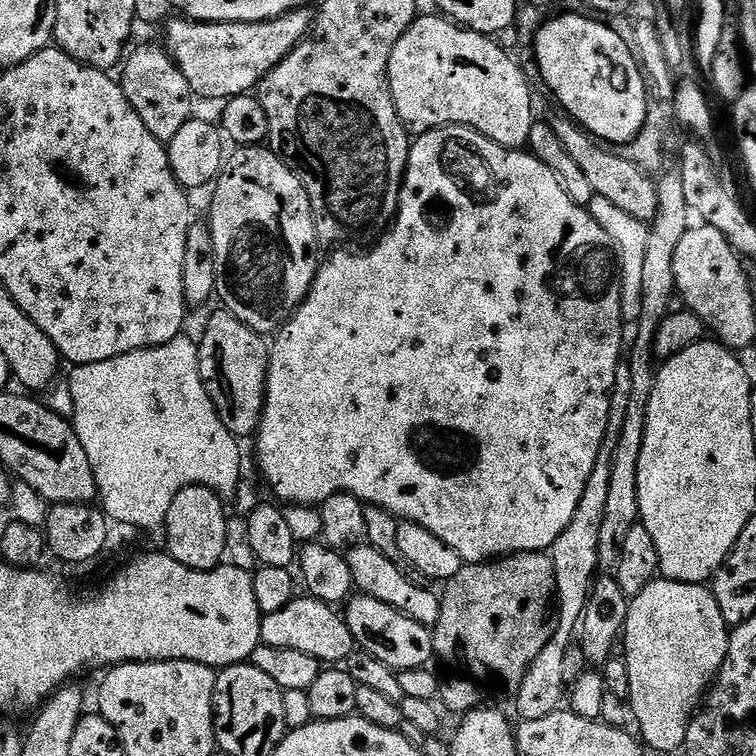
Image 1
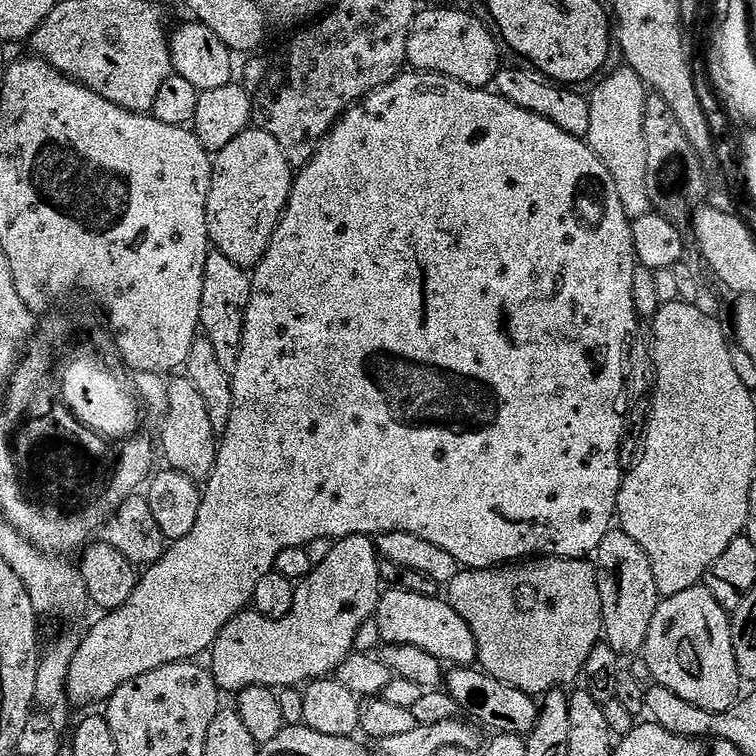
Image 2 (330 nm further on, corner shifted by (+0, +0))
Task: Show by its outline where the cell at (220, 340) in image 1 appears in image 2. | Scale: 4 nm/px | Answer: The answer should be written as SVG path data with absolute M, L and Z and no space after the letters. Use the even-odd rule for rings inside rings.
M212 250L206 258L204 285L202 286L202 306L200 307L200 326L203 335L214 346L218 354L218 366L230 374L238 366L244 337L244 319L252 293L252 278L245 269L239 268L230 258Z

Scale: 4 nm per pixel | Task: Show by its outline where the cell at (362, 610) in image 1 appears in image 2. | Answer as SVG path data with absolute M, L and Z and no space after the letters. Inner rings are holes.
M456 666L447 673L446 690L456 699L461 709L469 708L472 711L471 719L485 729L493 728L493 733L514 734L527 737L529 732L536 729L540 719L540 710L537 701L522 690L504 684L489 676L487 672L476 666Z

